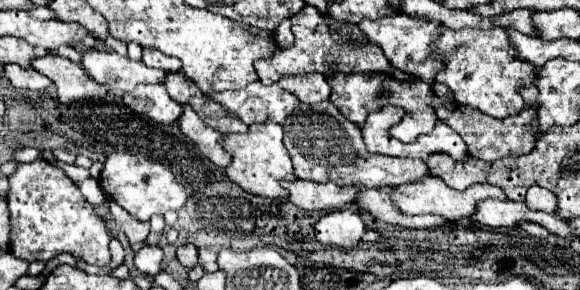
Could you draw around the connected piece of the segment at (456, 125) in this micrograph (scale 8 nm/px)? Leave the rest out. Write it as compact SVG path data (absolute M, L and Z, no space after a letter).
M538 77L534 79L534 83L530 85L522 85L518 89L518 93L524 99L524 109L519 114L506 117L505 119L496 119L490 117L478 109L472 107L462 107L460 103L442 103L438 97L434 99L434 109L438 113L438 119L448 123L462 139L464 143L470 147L470 153L476 159L484 159L484 161L496 161L500 157L506 155L524 155L530 153L534 148L537 139L537 114L536 114L536 99L538 99L538 87L536 87Z

